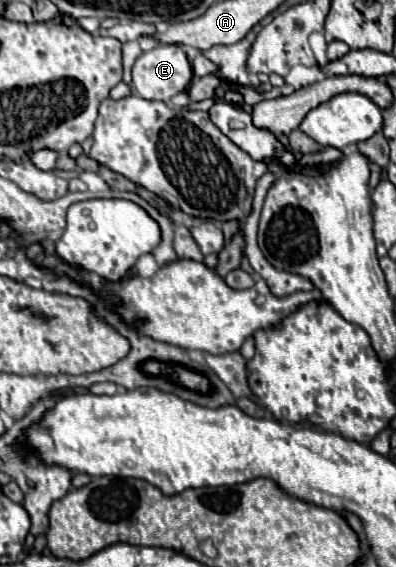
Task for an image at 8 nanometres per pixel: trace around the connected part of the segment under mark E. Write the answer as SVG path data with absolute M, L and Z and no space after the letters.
M157 45L151 51L141 53L141 57L133 65L135 93L145 99L155 99L163 103L169 103L173 95L185 91L187 85L191 83L191 77L193 77L191 65L187 61L185 51L179 45Z

